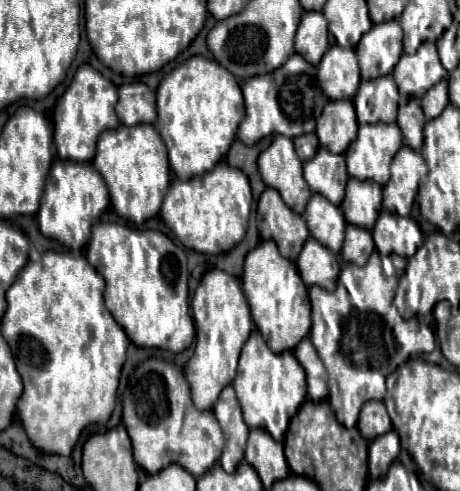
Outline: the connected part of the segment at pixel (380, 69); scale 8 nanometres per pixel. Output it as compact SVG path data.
M386 21L372 25L368 33L356 45L362 79L382 77L392 73L396 61L402 55L402 29L398 21Z

